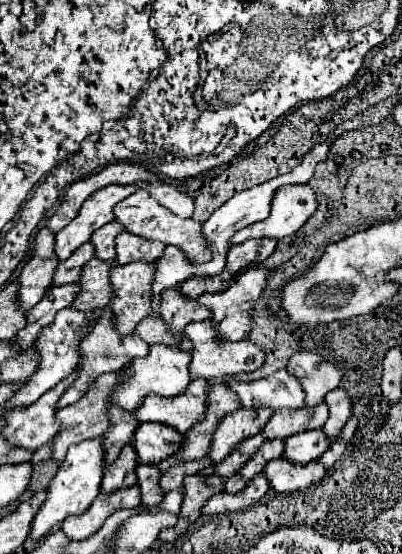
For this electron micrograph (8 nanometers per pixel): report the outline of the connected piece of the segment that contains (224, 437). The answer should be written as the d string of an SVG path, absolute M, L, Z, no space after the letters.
M239 408L237 412L227 414L213 434L209 458L213 462L225 460L241 440L259 434L271 416L271 408Z

